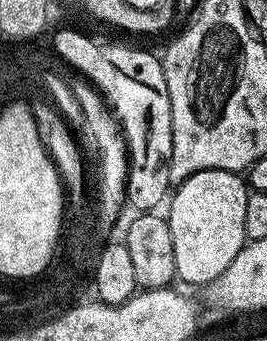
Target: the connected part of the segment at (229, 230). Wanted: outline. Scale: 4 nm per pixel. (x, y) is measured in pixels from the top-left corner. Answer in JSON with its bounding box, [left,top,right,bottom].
[167,171,249,285]

